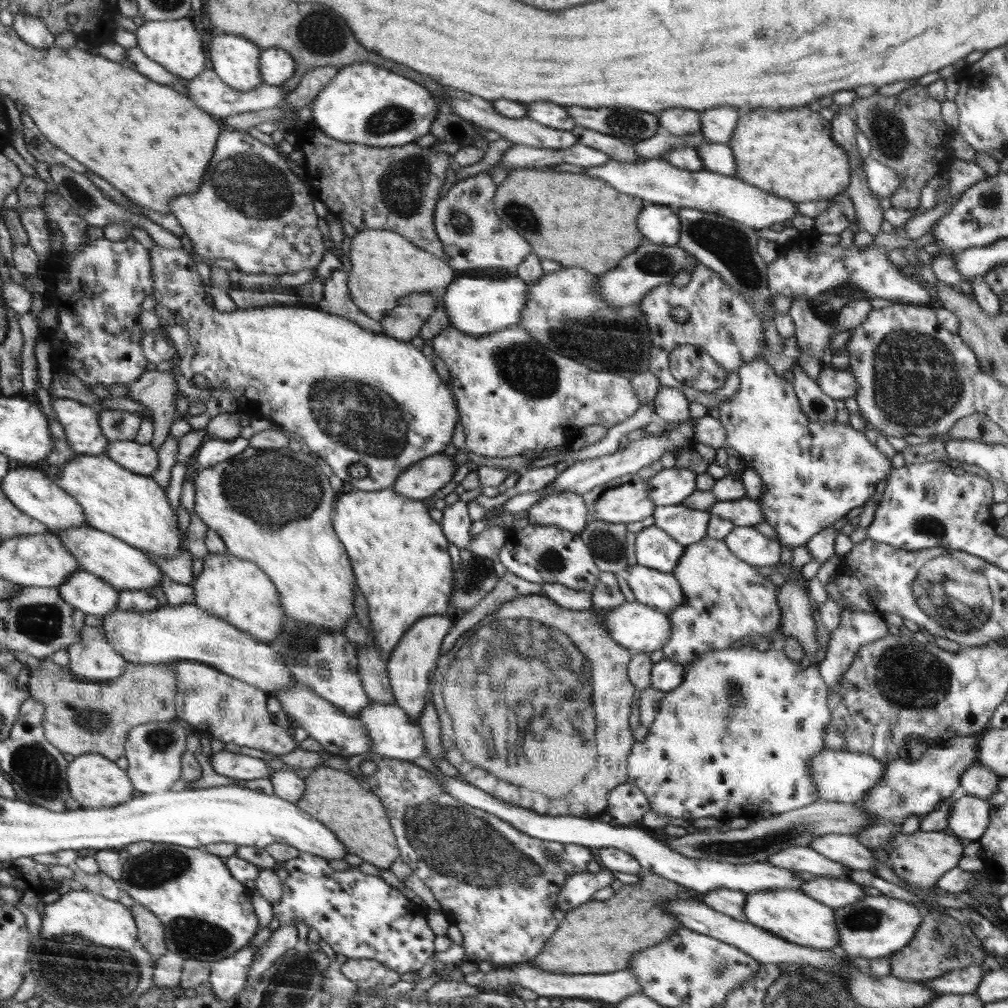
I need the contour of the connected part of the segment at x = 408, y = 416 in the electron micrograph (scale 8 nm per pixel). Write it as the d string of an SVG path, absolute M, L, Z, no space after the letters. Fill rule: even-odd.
M154 245L150 248L150 258L152 258L152 277L153 277L153 293L156 298L156 305L151 313L154 313L160 321L160 331L173 340L175 346L175 355L171 360L175 366L169 370L175 378L175 392L180 396L185 396L188 402L206 403L211 397L213 390L223 388L233 396L234 403L237 407L247 413L250 417L269 419L276 426L287 429L290 433L299 434L304 442L309 446L310 452L326 462L334 474L341 478L342 481L353 482L363 491L375 491L390 489L406 469L410 468L414 463L424 460L426 457L432 457L442 452L452 440L452 432L454 432L454 424L458 420L458 409L456 408L455 396L446 388L446 384L440 380L440 376L434 372L432 361L428 360L420 349L414 348L410 341L402 341L384 334L374 333L365 330L357 323L351 322L349 319L343 318L341 315L330 314L321 311L312 306L292 305L276 305L252 307L251 309L235 309L232 312L222 312L214 306L208 306L204 300L204 290L202 290L202 280L196 272L196 262L192 260L192 256L182 249L170 250L169 248ZM352 464L364 464L368 468L368 474L363 479L353 479L348 475L348 466Z

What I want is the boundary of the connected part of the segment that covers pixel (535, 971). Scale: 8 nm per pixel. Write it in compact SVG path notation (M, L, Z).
M522 963L510 969L494 970L491 967L483 967L474 973L464 975L463 981L484 989L485 991L496 991L499 988L508 988L511 984L517 984L522 988L528 988L536 992L539 997L562 997L566 999L594 999L606 1003L618 1003L626 1000L631 994L641 993L639 982L635 974L628 970L617 970L604 974L558 974L557 972L546 972L537 966Z

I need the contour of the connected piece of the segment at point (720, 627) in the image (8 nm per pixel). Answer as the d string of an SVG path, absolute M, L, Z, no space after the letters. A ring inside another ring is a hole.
M705 537L702 541L687 545L685 548L686 552L682 554L678 566L671 572L680 583L685 599L682 606L666 614L671 622L671 635L661 650L665 659L686 666L696 662L702 654L706 654L705 652L730 648L733 642L742 640L746 635L756 634L759 637L780 632L780 585L774 584L769 577L760 575L756 567L737 558L723 540Z

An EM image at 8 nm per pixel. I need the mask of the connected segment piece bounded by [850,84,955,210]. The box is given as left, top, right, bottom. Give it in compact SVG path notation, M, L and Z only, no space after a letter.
M912 86L908 90L899 92L891 96L882 96L876 92L873 95L862 98L857 97L851 104L855 111L856 125L860 132L868 138L872 148L870 158L881 162L898 173L902 177L901 193L890 197L891 206L899 209L912 210L920 204L920 196L926 184L936 176L948 173L954 151L950 147L950 138L954 136L954 131L943 121L941 114L941 102L934 99L927 93L927 87Z

